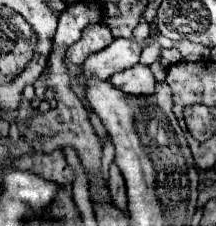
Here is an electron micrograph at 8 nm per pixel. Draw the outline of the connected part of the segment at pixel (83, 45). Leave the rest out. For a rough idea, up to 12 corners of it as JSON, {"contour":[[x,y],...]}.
{"contour":[[88,24],[66,50],[80,66],[88,54],[104,50],[114,38],[108,26]]}

